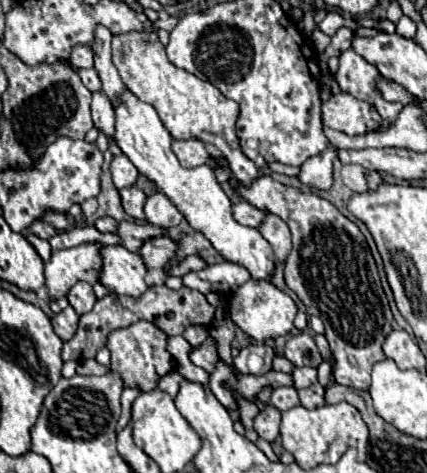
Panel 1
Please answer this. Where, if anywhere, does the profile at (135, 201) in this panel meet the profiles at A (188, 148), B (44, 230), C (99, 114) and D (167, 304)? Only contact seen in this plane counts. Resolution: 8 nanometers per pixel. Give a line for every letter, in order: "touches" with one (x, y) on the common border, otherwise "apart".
A: apart
B: apart
C: apart
D: apart

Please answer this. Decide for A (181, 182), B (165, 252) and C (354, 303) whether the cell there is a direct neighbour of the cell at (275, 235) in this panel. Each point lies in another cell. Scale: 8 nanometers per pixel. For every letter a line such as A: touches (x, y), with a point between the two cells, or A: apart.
A: touches (269, 243)
B: apart
C: touches (286, 226)

